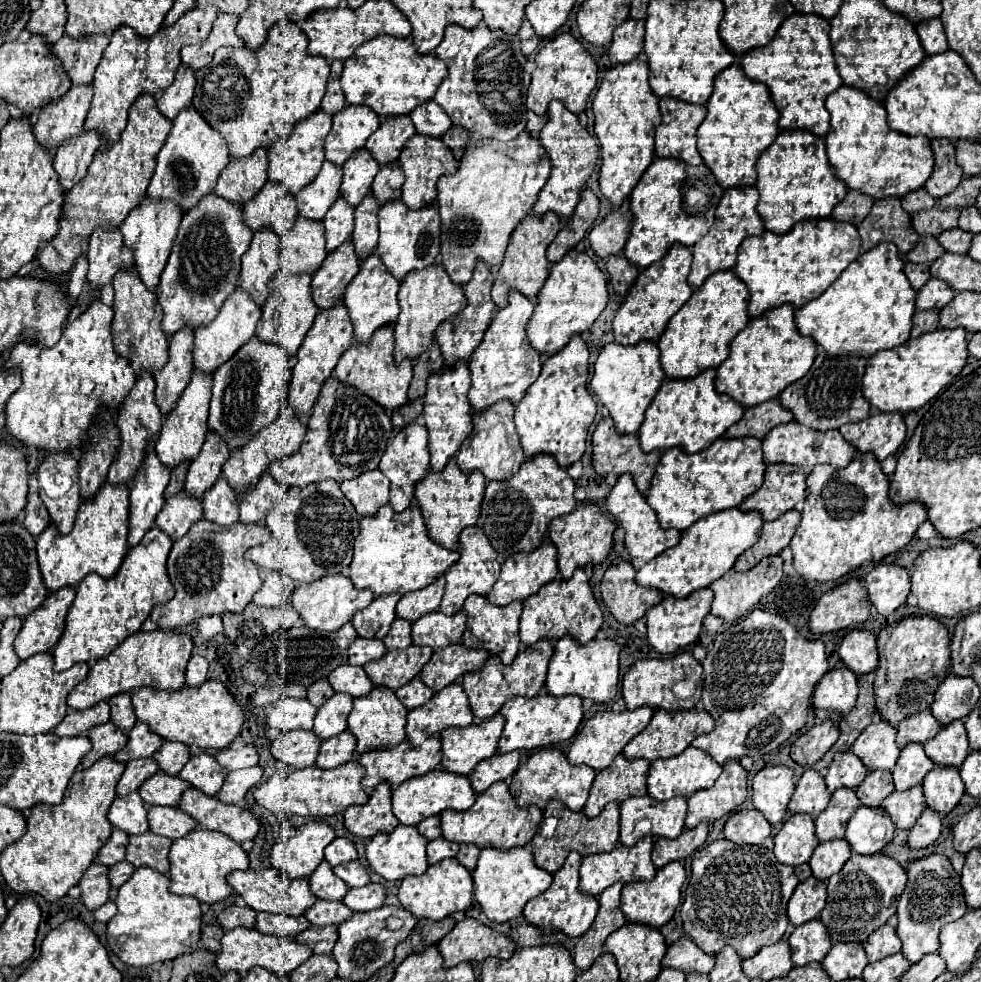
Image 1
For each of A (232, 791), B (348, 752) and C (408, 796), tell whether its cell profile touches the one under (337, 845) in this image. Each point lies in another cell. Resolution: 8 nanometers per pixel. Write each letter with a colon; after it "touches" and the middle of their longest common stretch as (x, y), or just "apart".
A: apart
B: apart
C: apart

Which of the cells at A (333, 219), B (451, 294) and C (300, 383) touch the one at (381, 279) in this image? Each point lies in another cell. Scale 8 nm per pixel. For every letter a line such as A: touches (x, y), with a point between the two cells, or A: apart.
A: apart
B: touches (398, 303)
C: touches (350, 320)

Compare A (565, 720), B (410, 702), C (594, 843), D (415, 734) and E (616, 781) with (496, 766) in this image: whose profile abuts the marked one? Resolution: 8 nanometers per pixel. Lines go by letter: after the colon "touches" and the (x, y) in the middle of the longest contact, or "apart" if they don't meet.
A: touches (510, 751)
B: apart
C: apart
D: apart
E: apart

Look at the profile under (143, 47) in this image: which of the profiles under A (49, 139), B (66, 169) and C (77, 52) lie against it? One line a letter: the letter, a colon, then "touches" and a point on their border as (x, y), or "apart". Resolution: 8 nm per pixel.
A: touches (89, 107)
B: touches (96, 133)
C: touches (100, 60)

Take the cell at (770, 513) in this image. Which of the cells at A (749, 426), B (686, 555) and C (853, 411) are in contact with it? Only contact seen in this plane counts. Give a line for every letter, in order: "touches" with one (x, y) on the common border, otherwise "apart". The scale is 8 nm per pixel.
A: apart
B: touches (752, 511)
C: apart

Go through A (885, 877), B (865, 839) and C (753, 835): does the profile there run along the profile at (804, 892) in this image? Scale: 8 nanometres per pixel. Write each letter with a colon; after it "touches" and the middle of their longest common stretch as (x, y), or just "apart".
A: touches (826, 899)
B: apart
C: apart

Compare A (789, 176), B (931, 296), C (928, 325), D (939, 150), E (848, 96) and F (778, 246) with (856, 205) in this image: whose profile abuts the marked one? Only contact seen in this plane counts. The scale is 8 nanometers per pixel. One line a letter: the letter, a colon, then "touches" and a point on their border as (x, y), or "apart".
A: touches (838, 203)
B: apart
C: apart
D: apart
E: touches (862, 193)
F: touches (843, 221)

